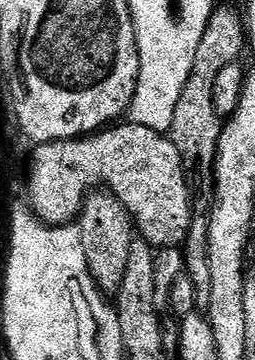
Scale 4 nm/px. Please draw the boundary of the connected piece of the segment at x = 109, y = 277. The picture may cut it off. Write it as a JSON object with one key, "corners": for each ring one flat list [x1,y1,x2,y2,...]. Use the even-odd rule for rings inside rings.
{"corners":[[90,191,81,207,79,237,83,241,83,257,87,257,87,269,95,285,106,297,116,296,123,285,123,273,127,271,127,256,135,238,135,228,129,210,110,191]]}

